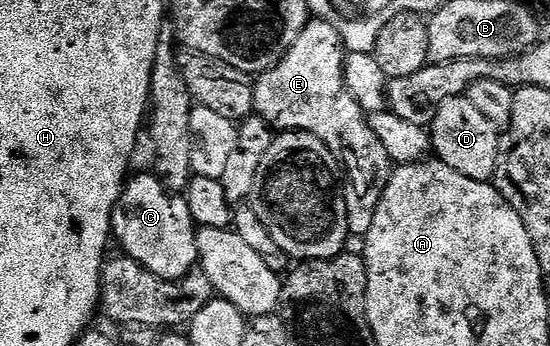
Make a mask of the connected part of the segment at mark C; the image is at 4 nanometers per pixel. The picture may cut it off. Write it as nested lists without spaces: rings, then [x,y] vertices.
[[[136,172],[134,176],[124,184],[111,216],[114,240],[123,244],[122,252],[126,256],[153,275],[179,283],[199,265],[197,226],[186,196],[171,193],[154,172]]]

